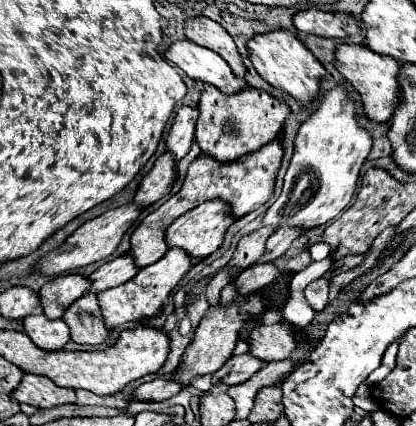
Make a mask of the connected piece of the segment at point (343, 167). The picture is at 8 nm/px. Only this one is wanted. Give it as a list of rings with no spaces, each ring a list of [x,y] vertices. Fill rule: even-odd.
[[[339,85],[327,91],[319,107],[315,109],[315,113],[311,113],[311,117],[297,131],[295,153],[285,173],[283,191],[277,197],[277,201],[267,209],[263,223],[275,225],[275,227],[297,225],[303,229],[311,229],[335,219],[355,195],[359,171],[371,151],[371,145],[373,145],[373,139],[369,131],[357,125],[357,109],[349,91]],[[307,171],[315,173],[317,185],[309,189],[299,189],[299,183],[301,183],[299,179]],[[305,191],[311,193],[311,199],[305,205],[299,205],[297,197]]]

